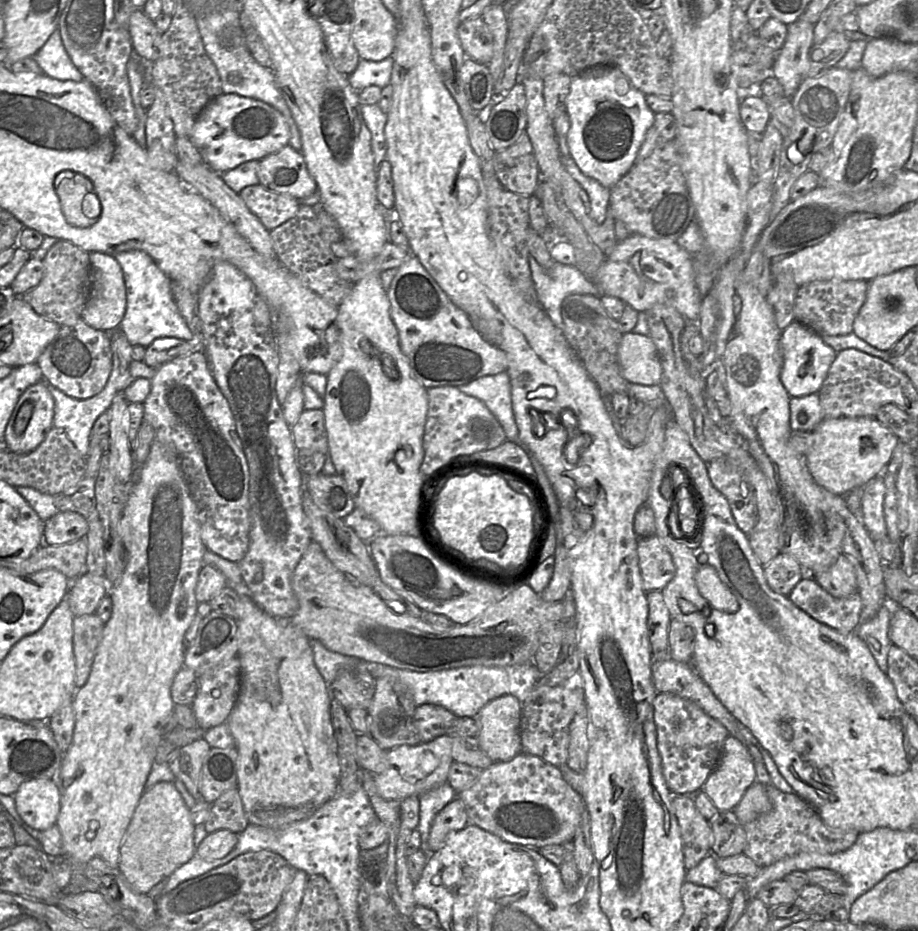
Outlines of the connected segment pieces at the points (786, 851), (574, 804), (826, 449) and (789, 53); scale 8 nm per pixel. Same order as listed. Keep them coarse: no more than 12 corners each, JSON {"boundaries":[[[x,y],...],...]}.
{"boundaries":[[[765,785],[772,809],[744,825],[743,854],[769,866],[849,849],[797,794]],[[524,751],[456,797],[469,823],[534,849],[572,843],[586,808]],[[874,417],[824,418],[805,462],[846,495],[882,474],[900,441]],[[797,19],[770,74],[792,97],[808,71],[815,25]]]}

